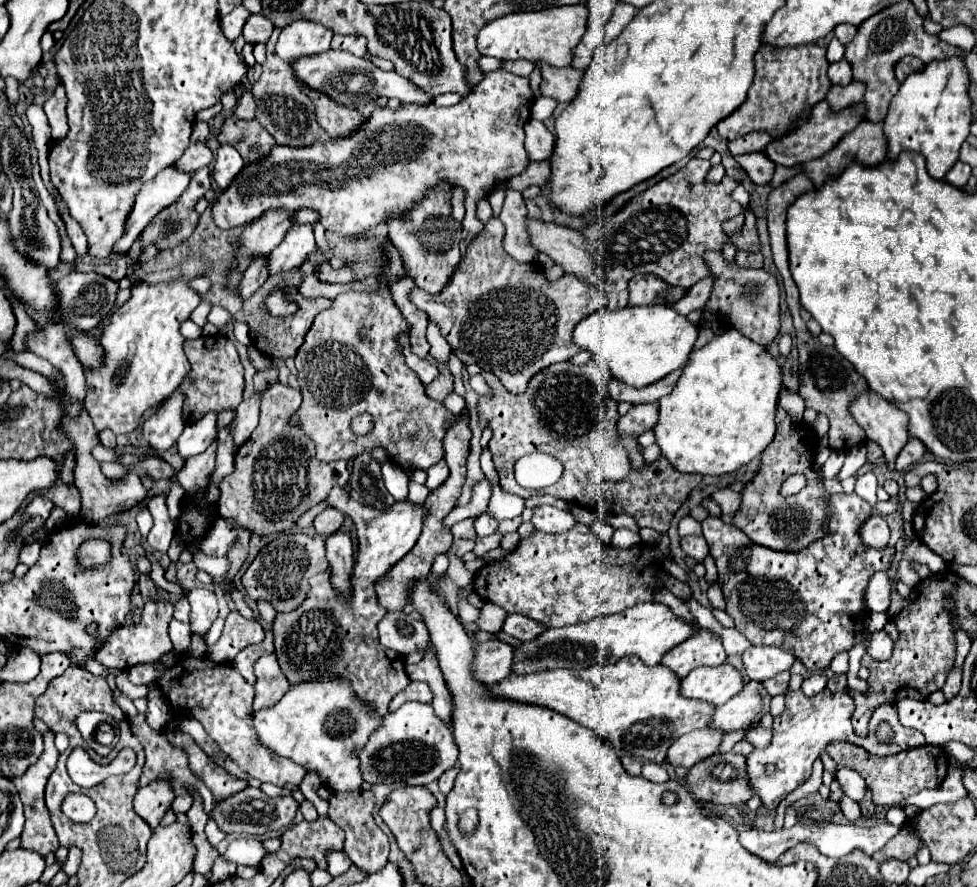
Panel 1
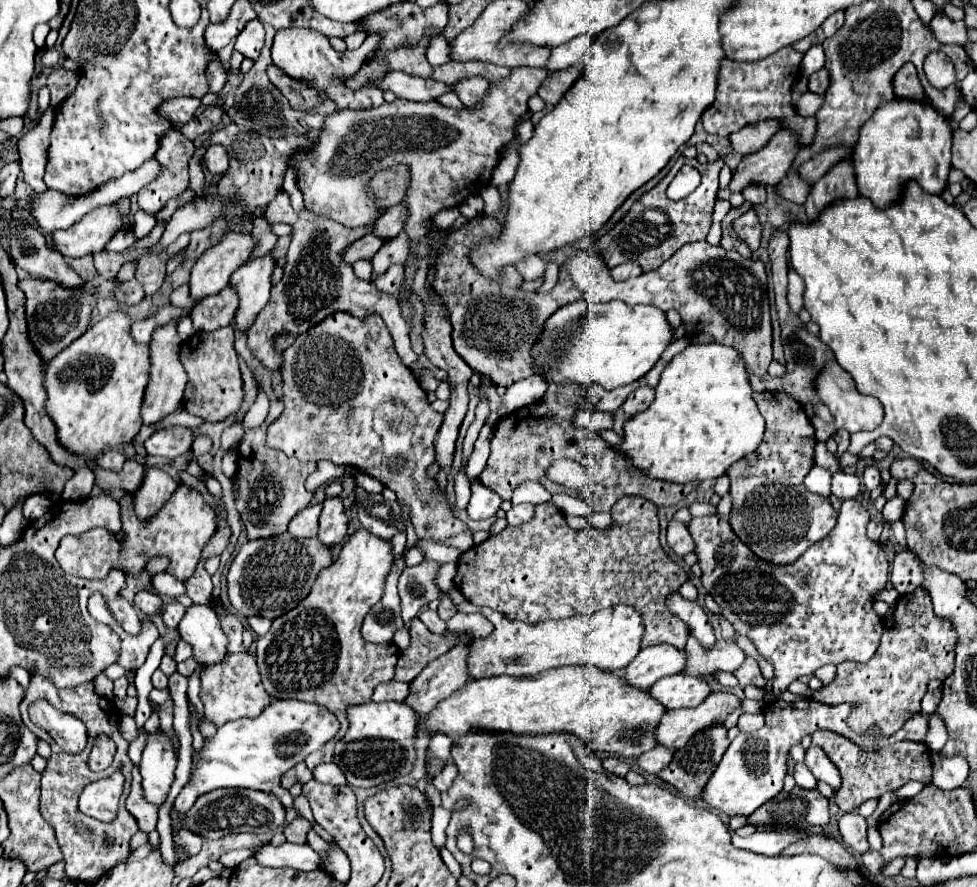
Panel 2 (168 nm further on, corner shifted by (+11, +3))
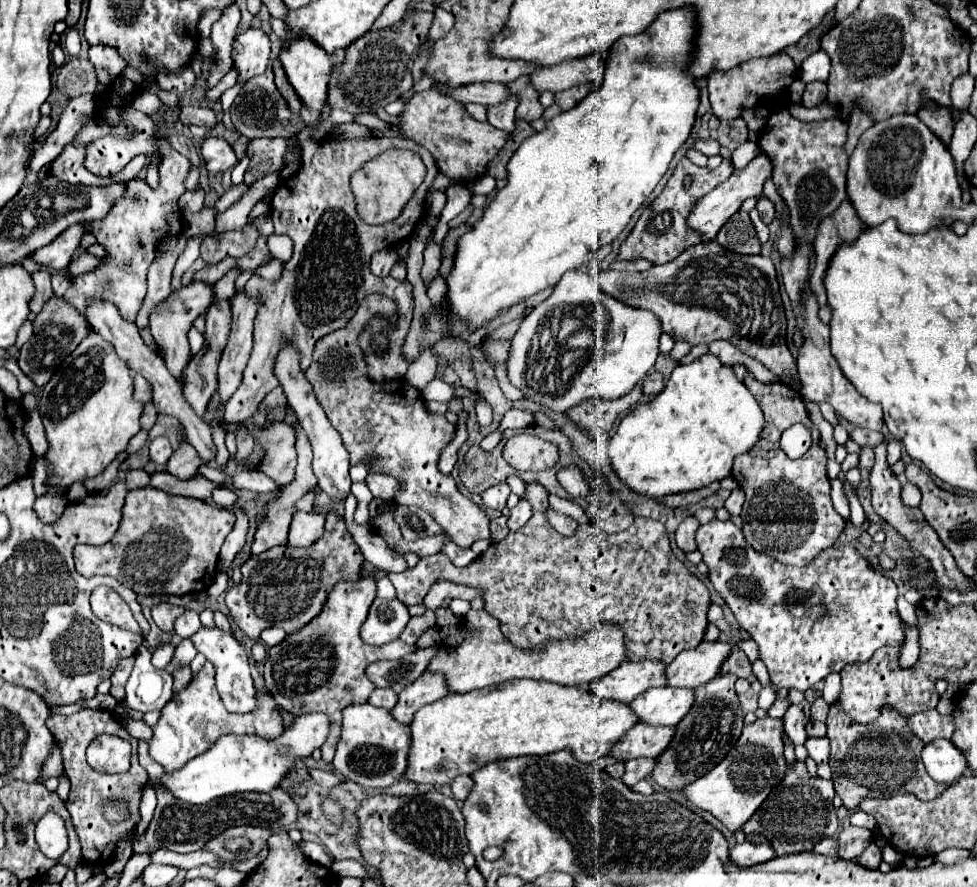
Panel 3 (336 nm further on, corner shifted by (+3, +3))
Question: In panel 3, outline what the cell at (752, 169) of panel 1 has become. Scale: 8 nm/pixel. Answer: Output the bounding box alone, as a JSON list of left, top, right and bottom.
[757,195,775,225]

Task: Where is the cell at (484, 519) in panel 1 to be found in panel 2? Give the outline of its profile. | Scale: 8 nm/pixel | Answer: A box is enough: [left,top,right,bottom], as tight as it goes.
[467,483,501,521]

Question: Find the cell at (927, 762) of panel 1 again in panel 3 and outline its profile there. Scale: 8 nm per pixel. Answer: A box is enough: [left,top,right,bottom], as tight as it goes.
[825,703,947,809]

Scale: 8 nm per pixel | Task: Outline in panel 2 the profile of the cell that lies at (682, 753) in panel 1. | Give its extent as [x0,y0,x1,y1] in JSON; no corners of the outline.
[637,747,675,773]

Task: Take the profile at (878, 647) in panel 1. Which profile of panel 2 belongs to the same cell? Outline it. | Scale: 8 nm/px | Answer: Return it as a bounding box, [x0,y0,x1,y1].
[689,499,889,695]

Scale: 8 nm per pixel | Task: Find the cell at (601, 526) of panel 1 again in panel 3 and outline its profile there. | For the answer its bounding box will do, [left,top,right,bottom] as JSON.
[549,509,577,535]

